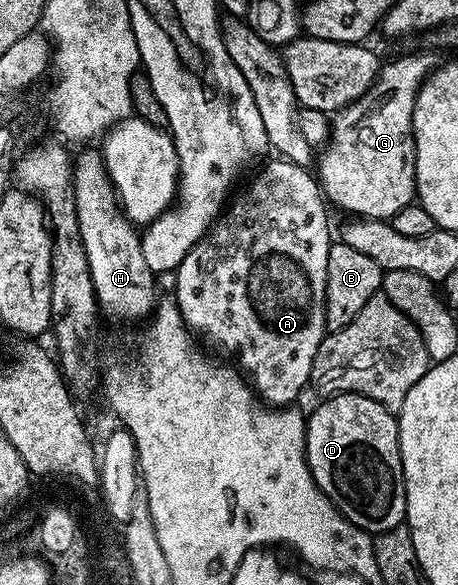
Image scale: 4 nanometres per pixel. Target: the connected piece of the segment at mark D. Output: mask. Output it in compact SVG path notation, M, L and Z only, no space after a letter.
M332 395L323 398L321 402L322 404L314 412L309 412L306 420L306 460L308 461L308 469L316 481L316 485L334 502L336 509L345 519L352 521L352 525L356 525L361 531L367 532L371 536L377 537L388 529L403 526L406 518L407 493L404 473L402 472L400 441L398 440L398 421L395 412L389 411L387 407L380 405L376 401L372 401L372 397L364 397L363 395Z

